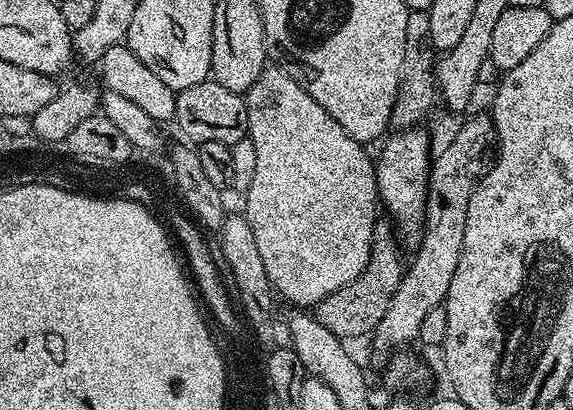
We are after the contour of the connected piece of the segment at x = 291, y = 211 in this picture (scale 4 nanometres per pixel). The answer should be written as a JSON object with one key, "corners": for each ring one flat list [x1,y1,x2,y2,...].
{"corners":[[265,66,258,81,254,81,252,88,246,92,246,98,248,100,247,138,251,139,254,145,254,154,258,158,256,168,254,168,254,181,246,193,245,199,248,200,245,201,242,211,248,220,250,229,254,229,254,241,258,245,262,265,266,265,266,277,270,277,273,292,279,298,281,295,286,302,293,303,293,308,308,307,308,309,312,309,323,299,330,297,330,293,342,289,342,285,350,285,350,281,354,281,354,277,363,273,370,261,372,234,378,222,378,216,376,216,376,207,378,211,376,165,373,156,371,154,368,156,364,152,367,151,365,144,354,141,354,137,350,137,350,133,346,133,346,129,342,129,342,125,338,125,338,121,334,121,334,117,330,117,330,113,326,113,326,109,322,109,322,105,318,105,318,101,314,101,314,97,310,97,310,93,306,93,306,89,302,89,302,85,297,79,293,75,286,74,281,67]]}

